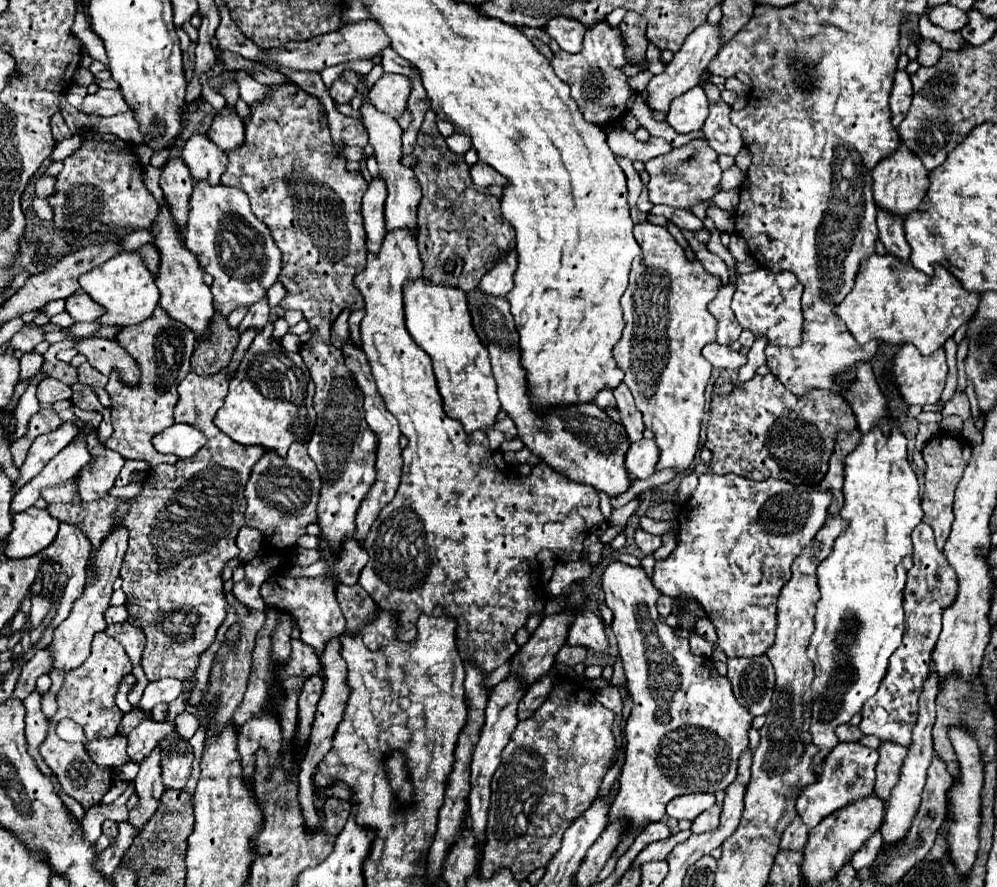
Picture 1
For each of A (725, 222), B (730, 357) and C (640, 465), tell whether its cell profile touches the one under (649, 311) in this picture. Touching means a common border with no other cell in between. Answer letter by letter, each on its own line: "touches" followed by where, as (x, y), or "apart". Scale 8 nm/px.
A: apart
B: touches (704, 357)
C: touches (658, 453)

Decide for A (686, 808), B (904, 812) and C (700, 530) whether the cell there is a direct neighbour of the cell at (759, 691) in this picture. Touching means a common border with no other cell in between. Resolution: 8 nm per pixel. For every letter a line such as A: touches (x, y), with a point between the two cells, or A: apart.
A: apart
B: apart
C: touches (746, 657)

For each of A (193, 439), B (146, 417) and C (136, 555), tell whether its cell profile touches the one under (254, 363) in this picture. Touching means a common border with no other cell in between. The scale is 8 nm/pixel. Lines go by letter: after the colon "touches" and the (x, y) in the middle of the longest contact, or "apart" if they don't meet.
A: apart
B: apart
C: touches (227, 434)

